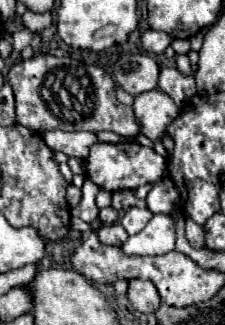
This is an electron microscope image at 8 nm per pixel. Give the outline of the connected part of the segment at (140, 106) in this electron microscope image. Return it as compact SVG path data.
M148 90L136 96L132 110L134 110L134 118L138 120L140 132L152 142L160 140L166 134L168 124L180 114L172 98L160 90Z

